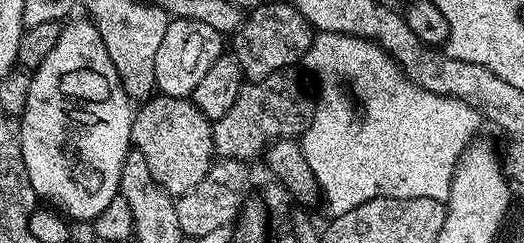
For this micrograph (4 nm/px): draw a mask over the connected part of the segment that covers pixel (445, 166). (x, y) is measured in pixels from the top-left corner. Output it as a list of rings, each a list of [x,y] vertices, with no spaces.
[[[318,33],[314,37],[311,48],[305,53],[303,66],[306,66],[317,77],[317,90],[315,86],[316,98],[313,119],[305,133],[300,135],[299,143],[303,156],[307,156],[307,164],[311,164],[311,172],[315,172],[320,197],[323,202],[325,198],[325,206],[330,210],[330,215],[336,216],[343,212],[351,212],[351,208],[355,208],[372,198],[426,198],[442,204],[448,203],[451,184],[453,183],[453,173],[461,162],[462,154],[469,149],[473,140],[471,138],[473,136],[473,117],[475,117],[475,114],[470,106],[458,98],[448,98],[417,86],[402,72],[395,59],[383,47],[367,38],[356,38],[350,34]]]

